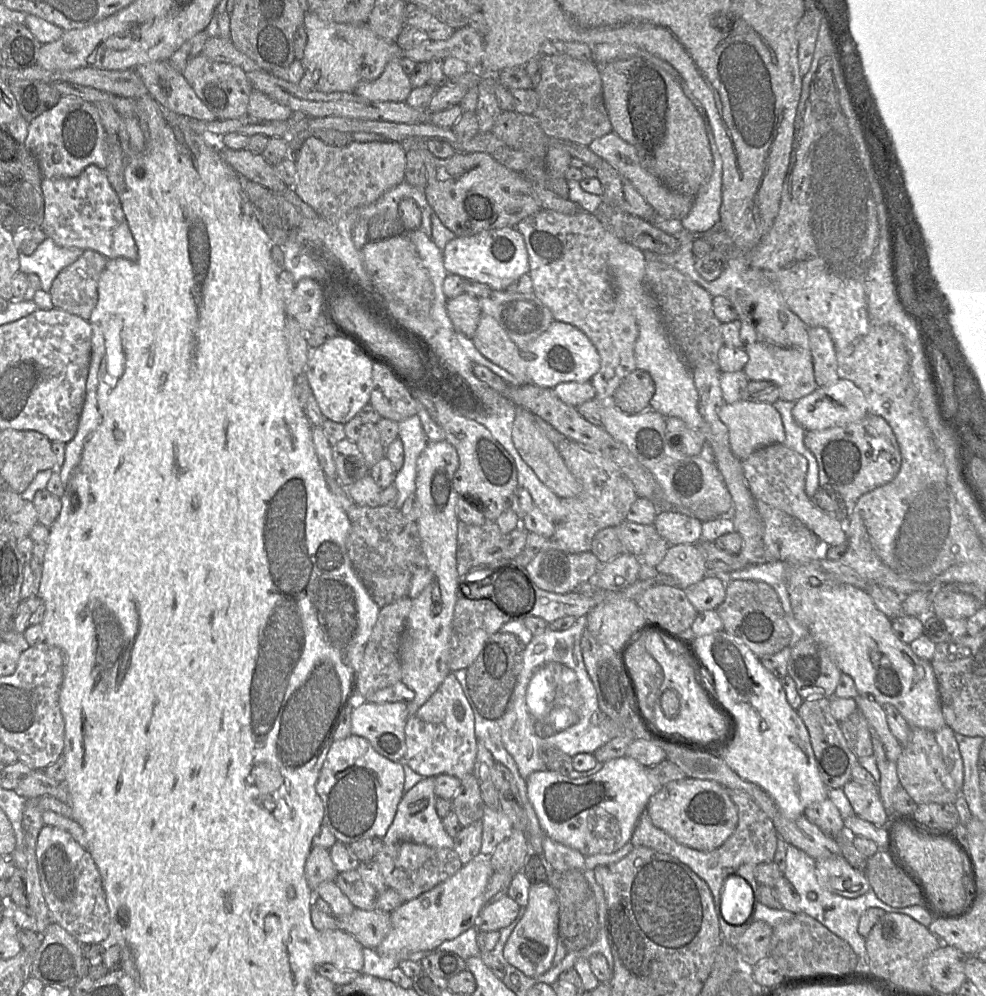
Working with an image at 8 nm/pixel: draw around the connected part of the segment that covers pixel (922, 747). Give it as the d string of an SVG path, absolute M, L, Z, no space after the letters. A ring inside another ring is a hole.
M911 728L909 741L903 746L897 761L897 776L900 785L918 804L954 804L959 791L950 776L943 760L941 749L936 741L935 732L924 728Z

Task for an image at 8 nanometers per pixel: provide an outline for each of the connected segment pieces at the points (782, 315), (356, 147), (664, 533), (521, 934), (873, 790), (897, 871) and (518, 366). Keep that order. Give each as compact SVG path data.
M744 285L739 290L729 290L728 299L734 305L738 320L748 324L755 340L744 347L748 355L743 372L749 381L771 382L779 389L779 399L797 401L818 386L814 379L808 327L785 304L773 285Z
M311 137L292 157L296 165L295 193L330 221L337 221L355 208L375 202L405 179L405 149L393 140L352 141L347 146L334 147Z
M659 510L653 525L669 545L698 543L701 540L702 522L676 511Z
M547 881L531 885L524 916L504 945L504 958L525 976L538 977L553 967L558 938L559 904L555 890Z
M850 780L842 788L854 813L859 818L882 827L887 816L876 784L860 784Z
M879 850L868 858L864 873L871 889L885 904L894 908L921 905L926 911L928 910L927 902L922 896L919 887L900 869L887 852Z
M482 314L472 341L484 357L513 375L519 385L530 383L522 352L495 318Z

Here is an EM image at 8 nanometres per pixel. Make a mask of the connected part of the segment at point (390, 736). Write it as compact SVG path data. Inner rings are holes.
M401 702L369 703L356 706L351 714L351 734L369 741L380 755L393 762L403 760L406 753L405 725L408 719L408 707Z

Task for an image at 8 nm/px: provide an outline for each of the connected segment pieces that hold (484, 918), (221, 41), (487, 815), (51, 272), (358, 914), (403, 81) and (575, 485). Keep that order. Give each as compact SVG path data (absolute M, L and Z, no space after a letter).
M507 895L483 906L475 920L474 927L480 933L500 931L509 926L519 913L519 905Z
M220 36L209 38L200 54L218 62L239 66L246 73L261 70L252 59L235 48L230 38Z
M485 805L482 822L482 843L480 853L491 855L496 846L511 834L512 822L502 810L494 810Z
M46 237L31 255L18 254L19 271L27 275L35 273L40 279L40 289L49 292L57 274L76 261L83 251L74 247L59 247Z
M355 908L351 914L336 918L337 929L348 932L363 948L375 949L391 930L390 913L376 908L373 910L361 910Z
M393 58L377 79L359 83L353 93L373 102L404 102L412 88L408 75L404 73L400 65L400 58Z
M518 409L512 426L512 441L523 461L534 471L540 481L560 498L573 498L582 491L582 485L569 471L554 445L533 421L533 413Z

